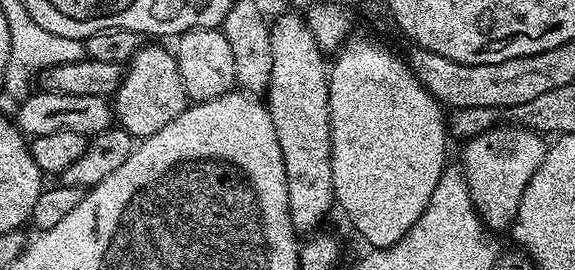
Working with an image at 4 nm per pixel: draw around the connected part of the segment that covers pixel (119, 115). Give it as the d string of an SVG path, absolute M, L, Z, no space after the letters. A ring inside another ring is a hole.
M159 43L147 44L131 56L123 82L113 94L113 117L118 128L129 131L137 139L151 137L161 131L165 123L173 123L173 119L177 119L177 115L181 115L189 104L174 52L170 48L162 49Z

